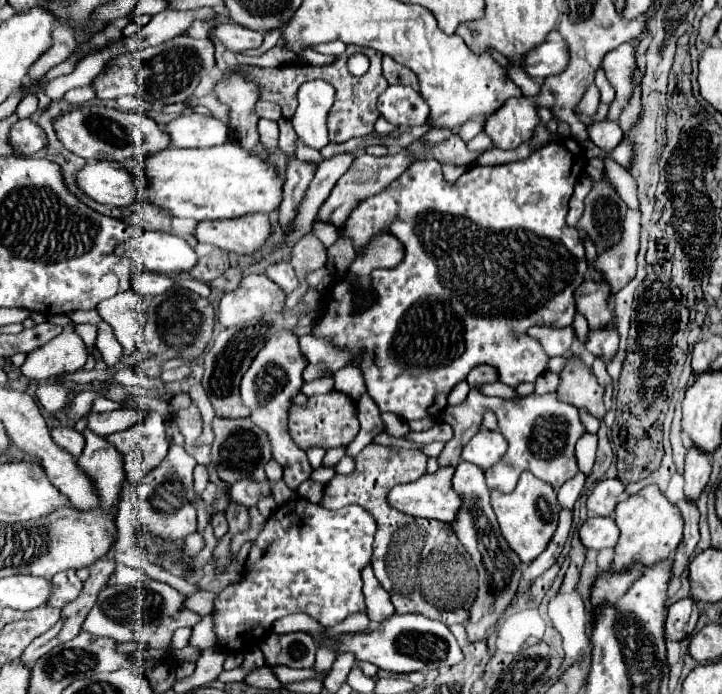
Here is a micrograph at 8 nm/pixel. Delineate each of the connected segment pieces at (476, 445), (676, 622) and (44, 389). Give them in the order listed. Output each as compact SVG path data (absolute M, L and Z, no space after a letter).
M479 430L475 438L471 438L471 442L463 448L461 458L465 462L479 466L481 470L489 470L501 460L505 450L507 450L507 442L499 432Z
M691 598L679 600L673 606L669 606L667 612L669 614L667 614L667 620L663 626L665 640L681 642L687 636L691 636L695 624L697 624L697 618L699 618L699 610L697 610L695 602L691 602Z
M47 382L39 386L37 398L47 412L57 412L67 404L67 388L59 382Z

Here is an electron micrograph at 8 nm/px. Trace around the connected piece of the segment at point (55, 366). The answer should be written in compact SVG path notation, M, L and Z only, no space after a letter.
M71 323L63 328L63 334L55 338L55 342L49 342L37 352L31 352L21 366L21 372L33 380L47 380L51 376L77 372L85 366L85 362L85 344Z

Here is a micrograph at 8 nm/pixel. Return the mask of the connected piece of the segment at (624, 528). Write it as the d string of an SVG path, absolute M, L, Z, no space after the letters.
M647 486L639 494L621 500L615 508L615 522L621 532L613 558L613 570L617 572L627 570L635 562L653 566L665 558L671 558L683 538L681 512L665 498L665 494L657 486Z

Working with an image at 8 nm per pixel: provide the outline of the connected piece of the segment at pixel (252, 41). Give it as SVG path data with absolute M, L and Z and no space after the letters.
M223 24L219 26L213 36L231 52L245 52L253 50L263 42L263 34L249 30L241 24Z

